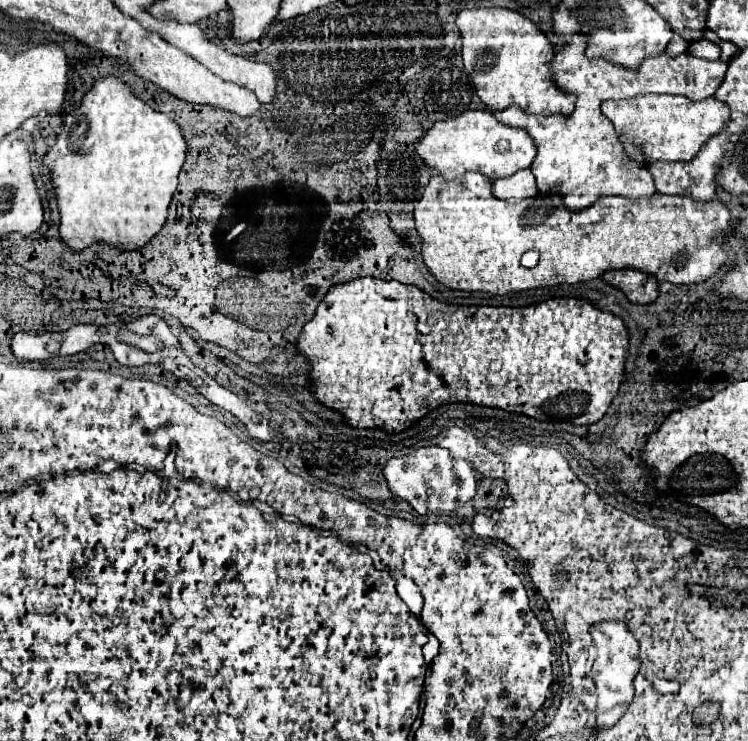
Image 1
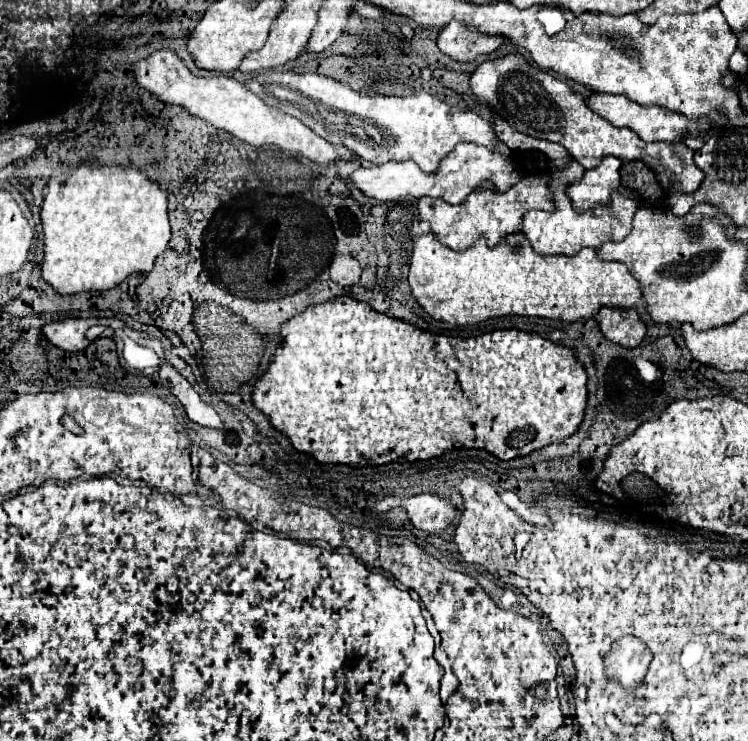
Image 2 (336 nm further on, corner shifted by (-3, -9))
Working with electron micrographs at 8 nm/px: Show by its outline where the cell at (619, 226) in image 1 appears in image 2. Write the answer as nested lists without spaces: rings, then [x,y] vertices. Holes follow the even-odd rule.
[[[522,232],[506,236],[500,244],[488,246],[486,238],[480,238],[466,252],[454,252],[442,246],[434,234],[424,234],[414,244],[410,258],[408,284],[416,302],[436,320],[448,324],[476,324],[488,318],[500,316],[538,316],[562,322],[578,322],[582,318],[594,318],[600,308],[632,308],[642,298],[638,280],[620,262],[602,262],[594,248],[582,248],[576,256],[540,256],[532,250]]]

